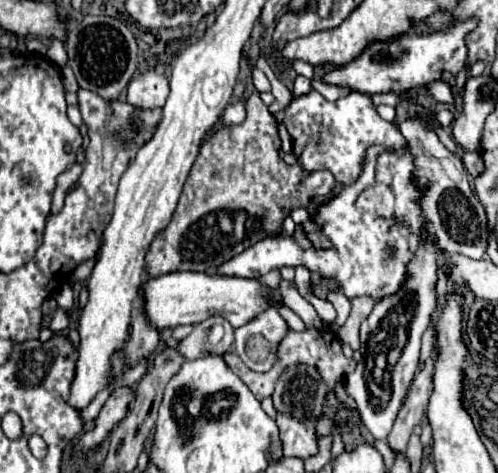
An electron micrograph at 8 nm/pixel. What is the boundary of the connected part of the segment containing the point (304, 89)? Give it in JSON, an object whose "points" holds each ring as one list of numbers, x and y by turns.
{"points":[[296,77,296,81,294,81,294,89,292,89,292,95,294,97,300,97,300,95,308,95,310,91,314,91,314,87,312,87,312,79,306,79,306,77]]}

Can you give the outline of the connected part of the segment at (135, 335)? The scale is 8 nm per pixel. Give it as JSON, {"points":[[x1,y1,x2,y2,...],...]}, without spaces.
{"points":[[140,289,132,307,132,335,126,343,128,367,132,367,142,357,150,357,158,349,158,345,160,345,160,333,148,323,144,311,144,293]]}

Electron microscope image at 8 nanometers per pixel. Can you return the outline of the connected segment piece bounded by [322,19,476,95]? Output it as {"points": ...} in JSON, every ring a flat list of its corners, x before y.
{"points":[[474,19,458,23,450,27,450,31,436,31,430,35,414,35,414,31,396,35,388,41,372,41,364,51,350,63,340,65,328,71,322,77,322,83,348,87,358,93,388,93,388,91,408,91,418,89,424,83,440,79,442,71,458,73,466,63,466,47,464,37,474,29]]}

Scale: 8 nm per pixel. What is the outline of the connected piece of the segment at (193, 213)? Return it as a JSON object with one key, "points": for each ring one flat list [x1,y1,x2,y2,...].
{"points":[[258,93,248,97,248,115,244,123,232,125,228,129,220,127,212,133,212,137,202,145,200,155,190,171,188,181,184,183,184,191,180,195,178,207,174,211,174,219,168,227,154,239,150,251,146,253,146,271,150,277,160,277,172,271,198,271,210,273,224,261,242,253,244,249,256,245,266,237,280,237,282,223,288,213,296,207,308,207,314,195,330,195,334,187,334,177,330,171,318,171,314,175,302,175,298,165,286,165,278,155,281,140,278,133,276,117,262,103]]}

